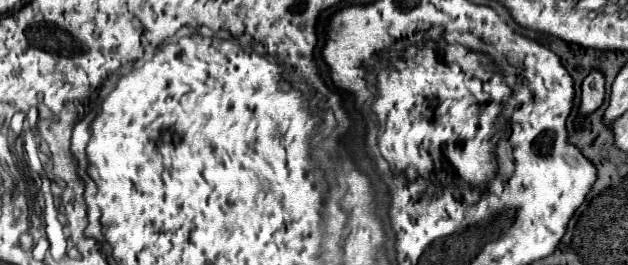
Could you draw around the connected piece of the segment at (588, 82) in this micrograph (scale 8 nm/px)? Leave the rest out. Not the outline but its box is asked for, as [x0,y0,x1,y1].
[576,69,604,123]

